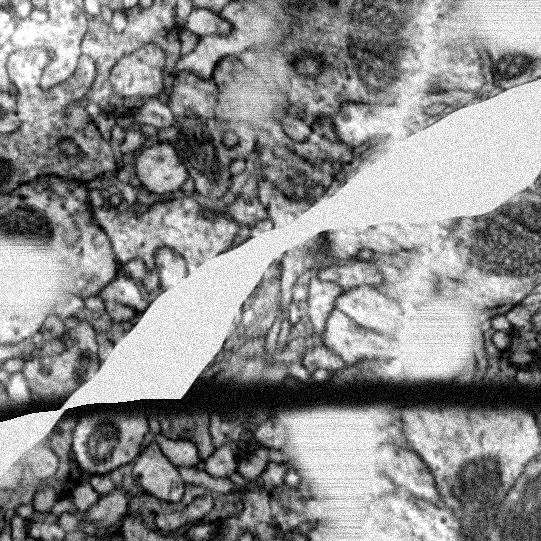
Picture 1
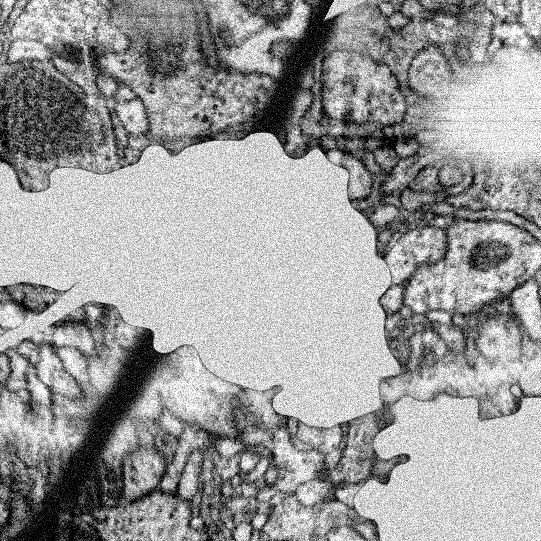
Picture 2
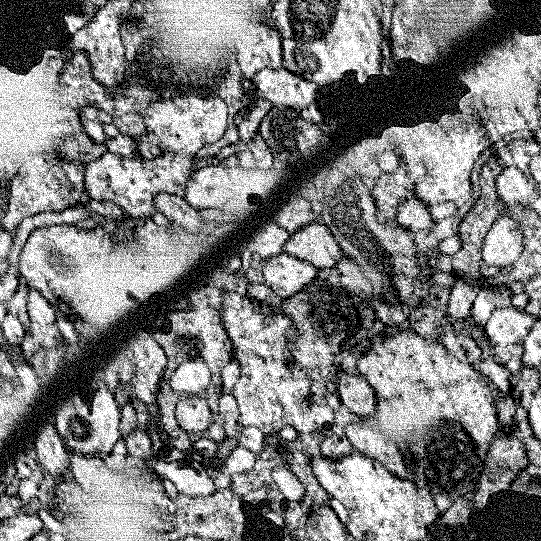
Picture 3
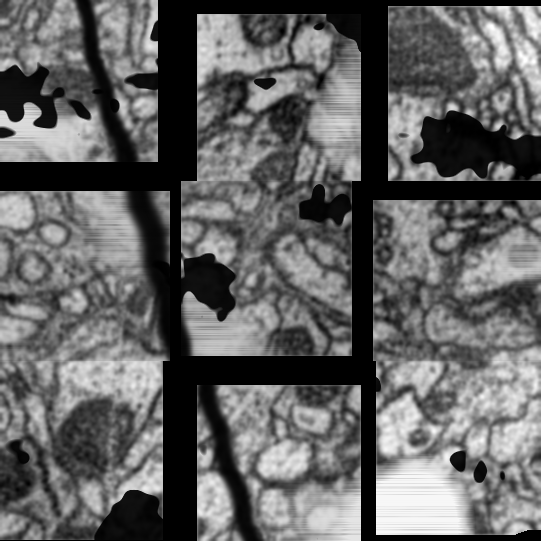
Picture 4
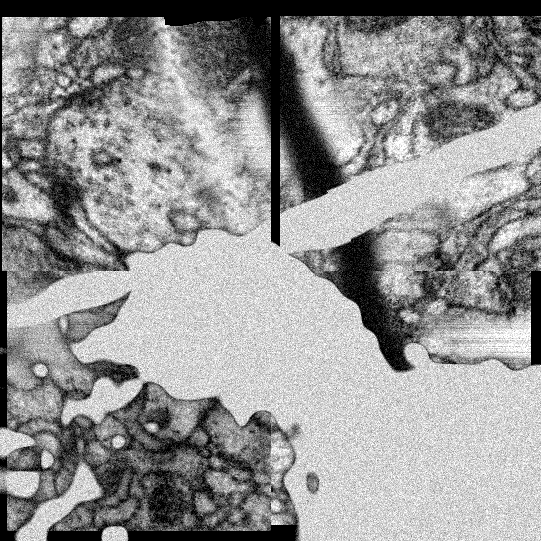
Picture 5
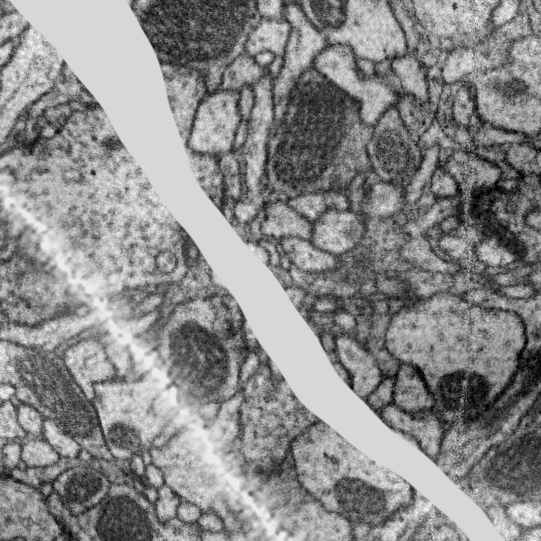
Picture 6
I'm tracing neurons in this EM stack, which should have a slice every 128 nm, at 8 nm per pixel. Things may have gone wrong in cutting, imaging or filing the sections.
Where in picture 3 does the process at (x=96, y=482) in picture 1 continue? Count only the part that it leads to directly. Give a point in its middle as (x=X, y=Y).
(x=50, y=452)

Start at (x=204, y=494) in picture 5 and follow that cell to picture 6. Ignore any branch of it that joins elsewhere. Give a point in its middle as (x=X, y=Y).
(x=166, y=504)

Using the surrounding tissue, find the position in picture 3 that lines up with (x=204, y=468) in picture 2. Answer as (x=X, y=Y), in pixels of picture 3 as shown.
(x=319, y=453)

